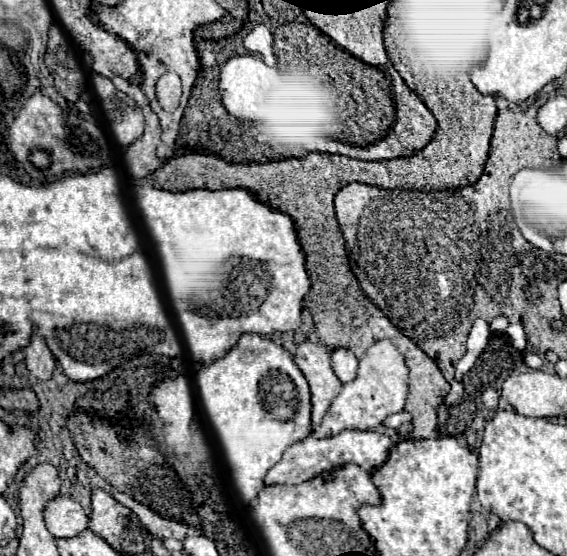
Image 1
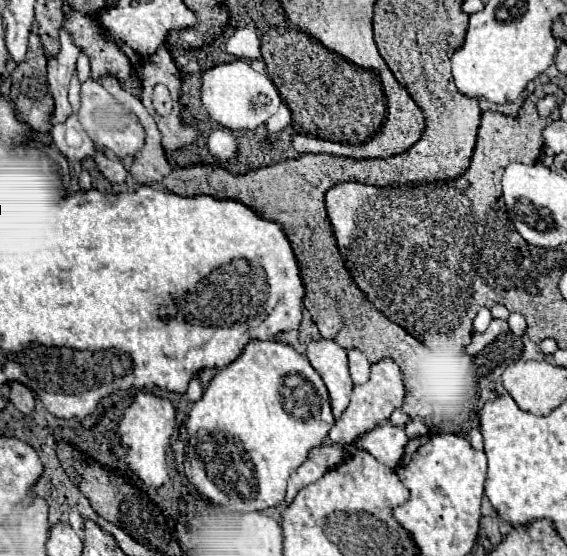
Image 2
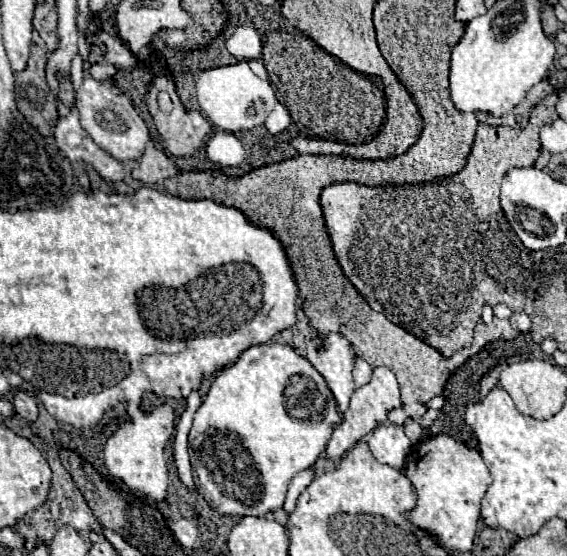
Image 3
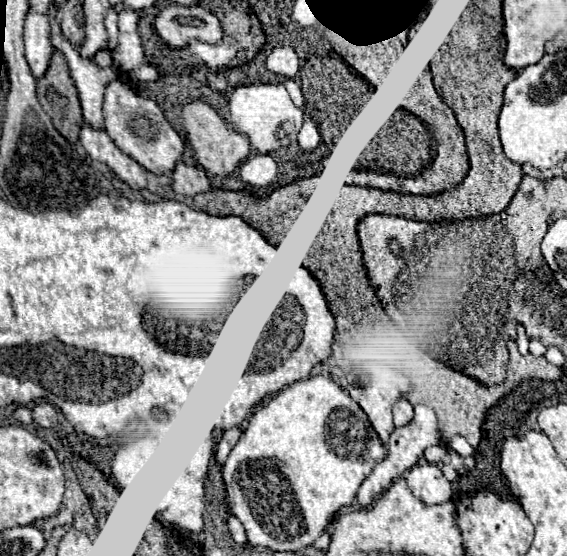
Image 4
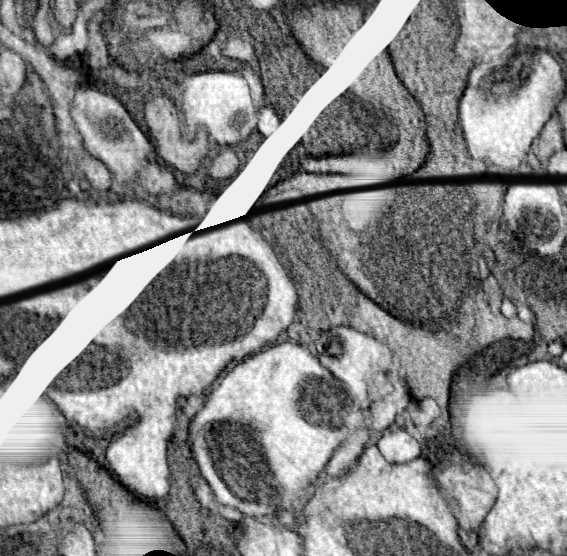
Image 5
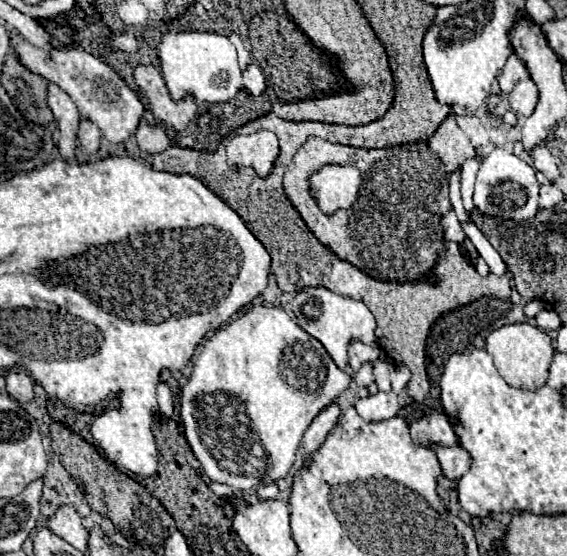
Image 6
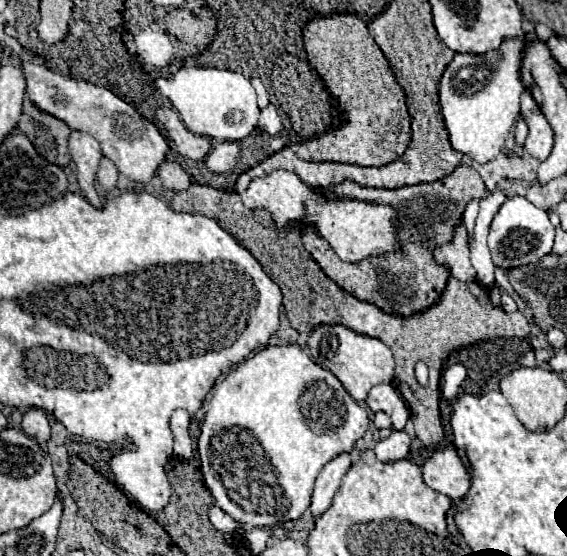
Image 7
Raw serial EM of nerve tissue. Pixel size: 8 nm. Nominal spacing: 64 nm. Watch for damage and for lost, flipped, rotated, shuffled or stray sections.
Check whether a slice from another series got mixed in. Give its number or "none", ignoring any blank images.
none

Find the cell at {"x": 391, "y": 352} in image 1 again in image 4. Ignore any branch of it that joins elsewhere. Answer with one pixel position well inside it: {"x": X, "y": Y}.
{"x": 407, "y": 447}

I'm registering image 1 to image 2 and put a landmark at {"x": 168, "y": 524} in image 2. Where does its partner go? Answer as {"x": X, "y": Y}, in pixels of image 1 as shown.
{"x": 192, "y": 501}

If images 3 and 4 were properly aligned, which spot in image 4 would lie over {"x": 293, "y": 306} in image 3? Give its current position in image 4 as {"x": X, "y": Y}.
{"x": 335, "y": 338}

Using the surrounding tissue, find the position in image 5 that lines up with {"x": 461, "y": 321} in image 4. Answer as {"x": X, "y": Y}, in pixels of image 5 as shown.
{"x": 431, "y": 285}

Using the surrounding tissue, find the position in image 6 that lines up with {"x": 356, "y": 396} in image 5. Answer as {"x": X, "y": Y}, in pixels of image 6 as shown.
{"x": 331, "y": 357}

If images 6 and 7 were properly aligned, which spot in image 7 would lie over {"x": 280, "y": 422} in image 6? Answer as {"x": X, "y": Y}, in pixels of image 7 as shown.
{"x": 294, "y": 459}

